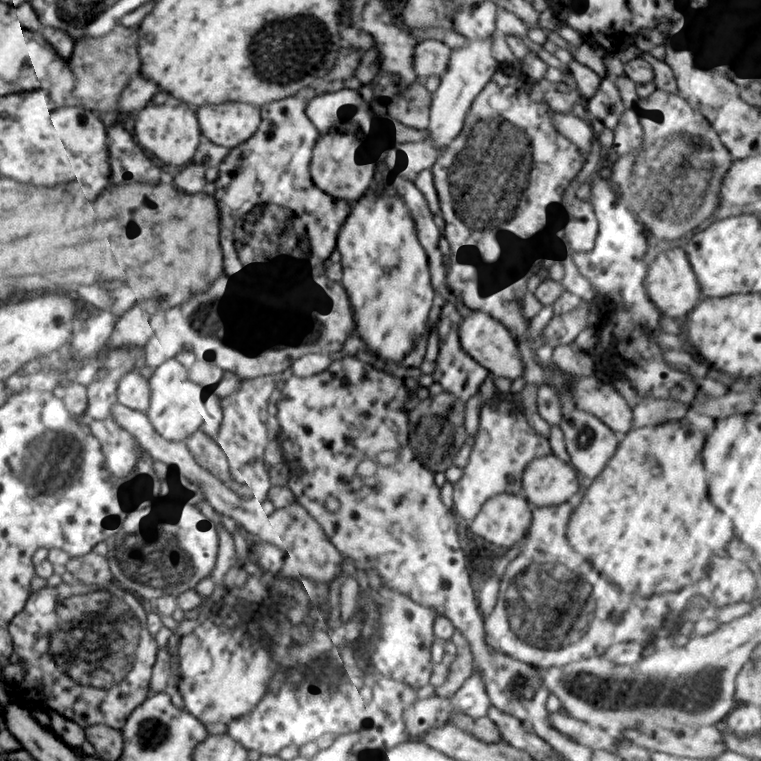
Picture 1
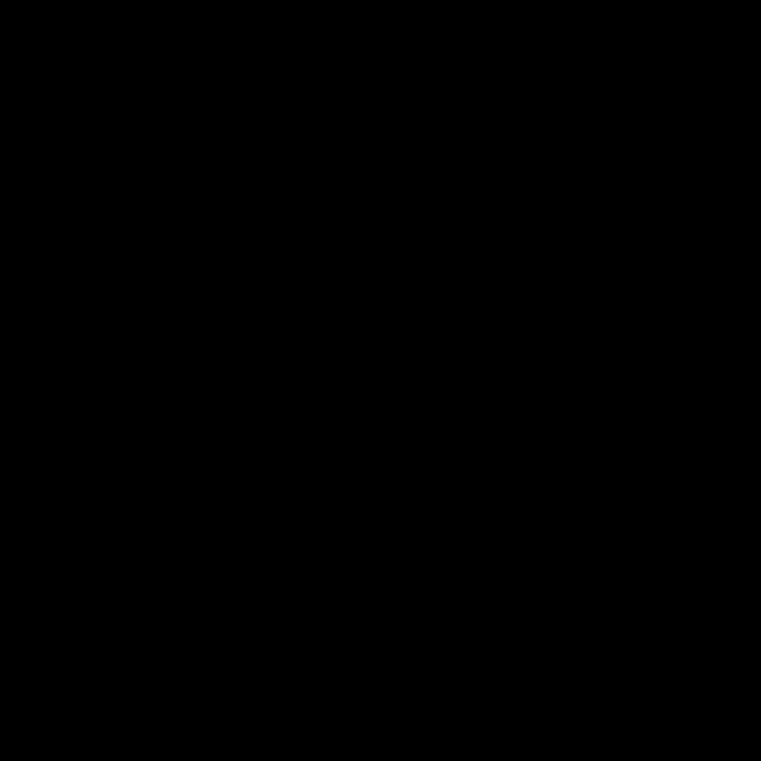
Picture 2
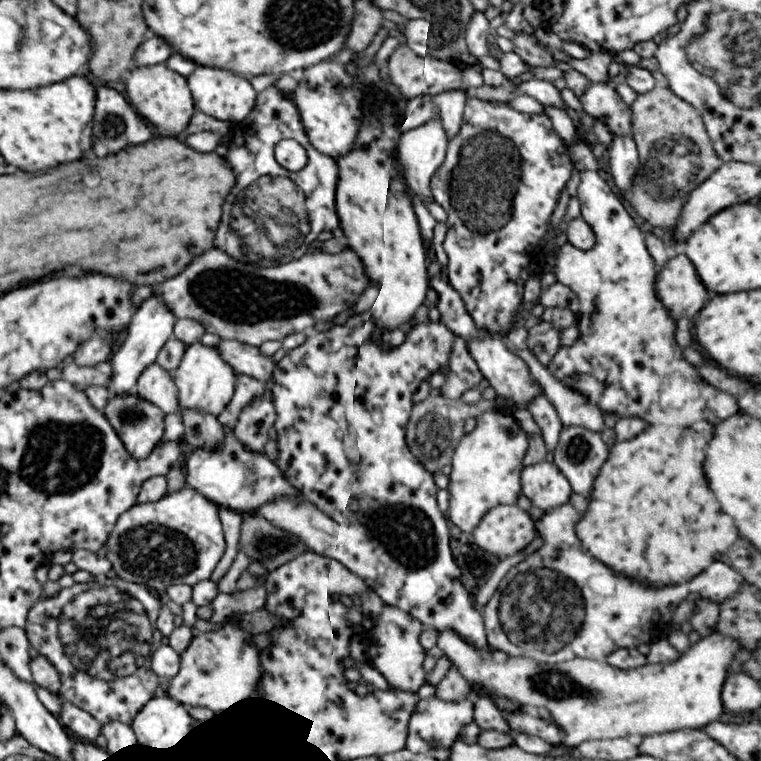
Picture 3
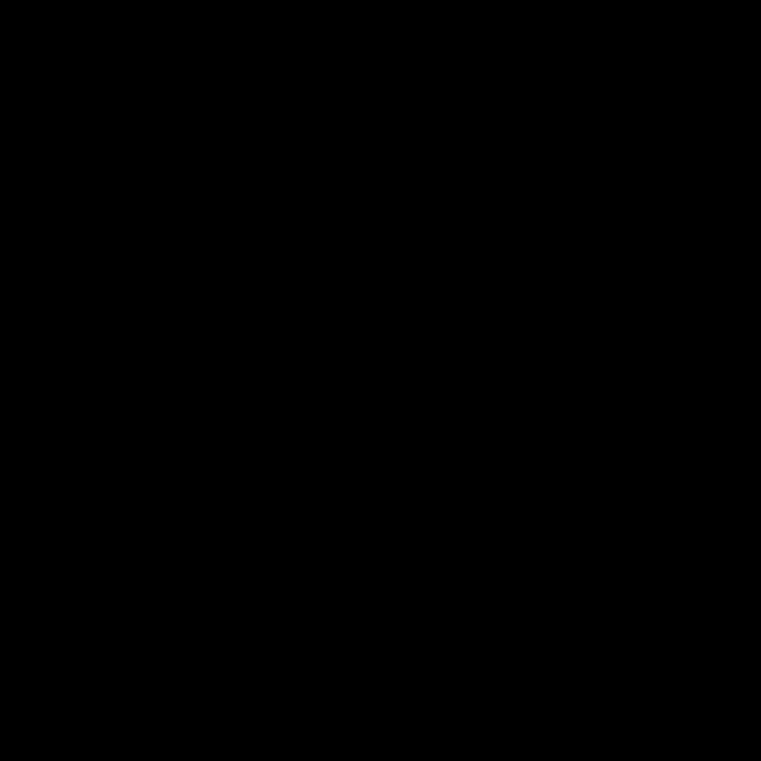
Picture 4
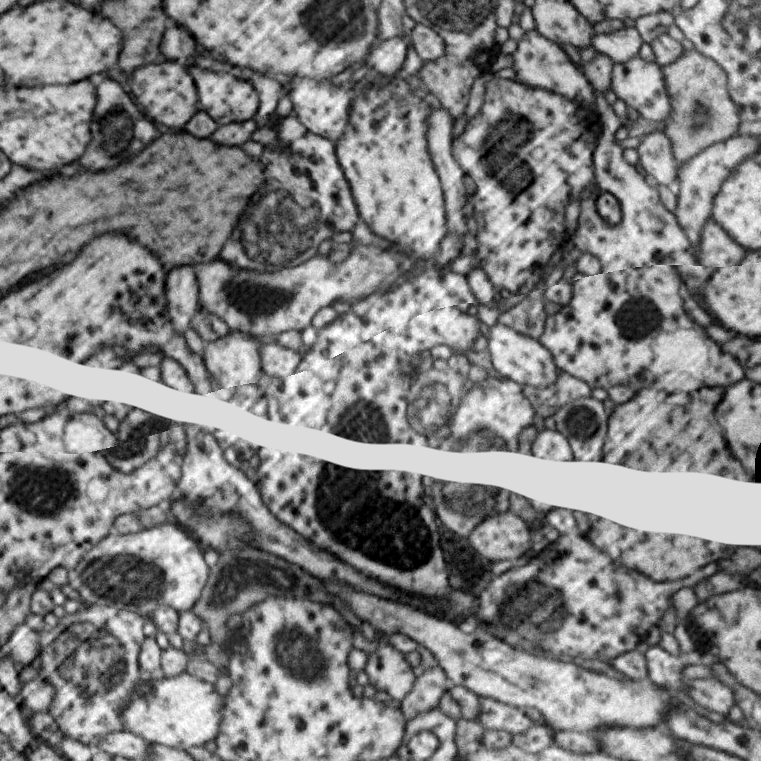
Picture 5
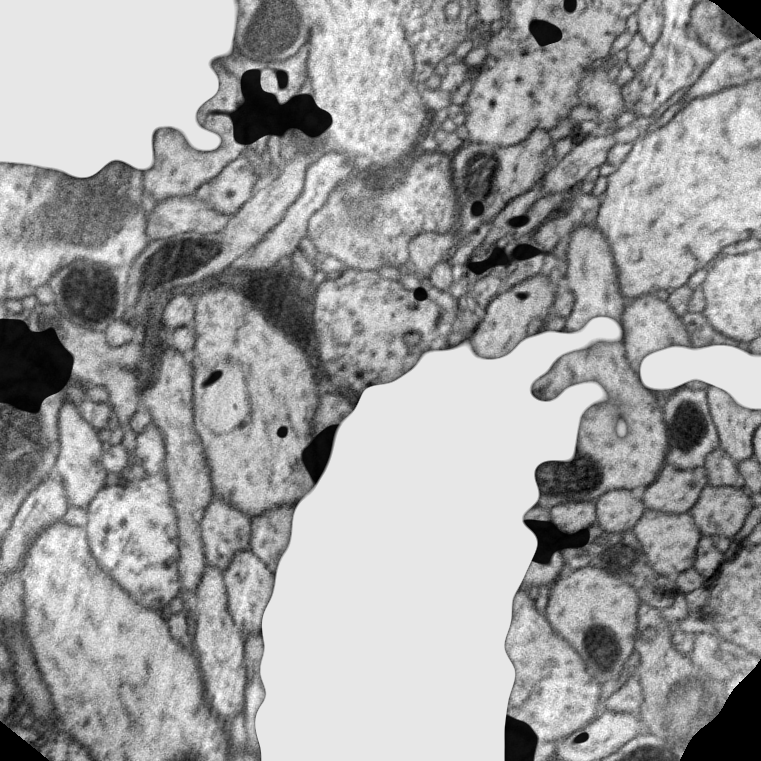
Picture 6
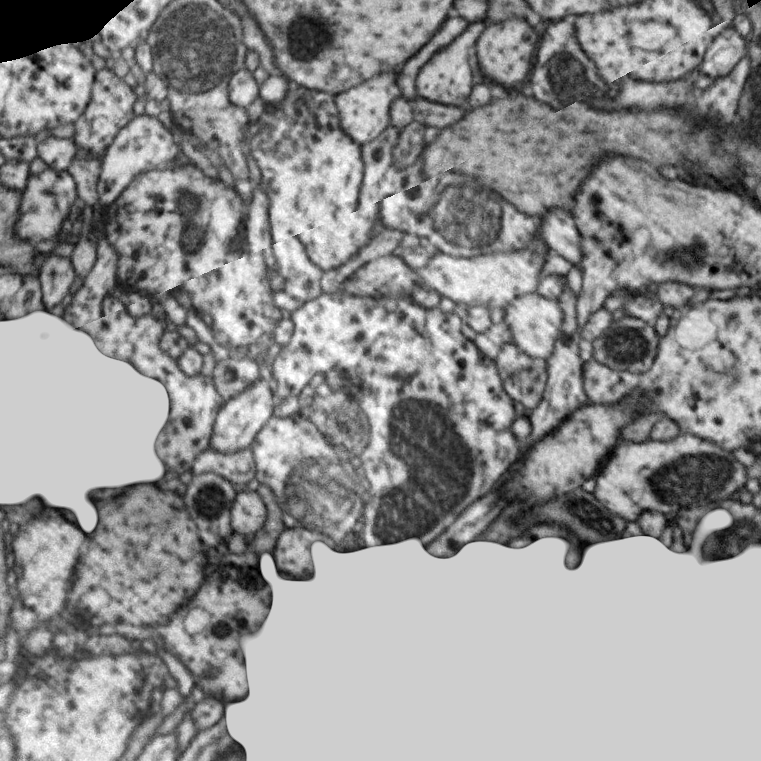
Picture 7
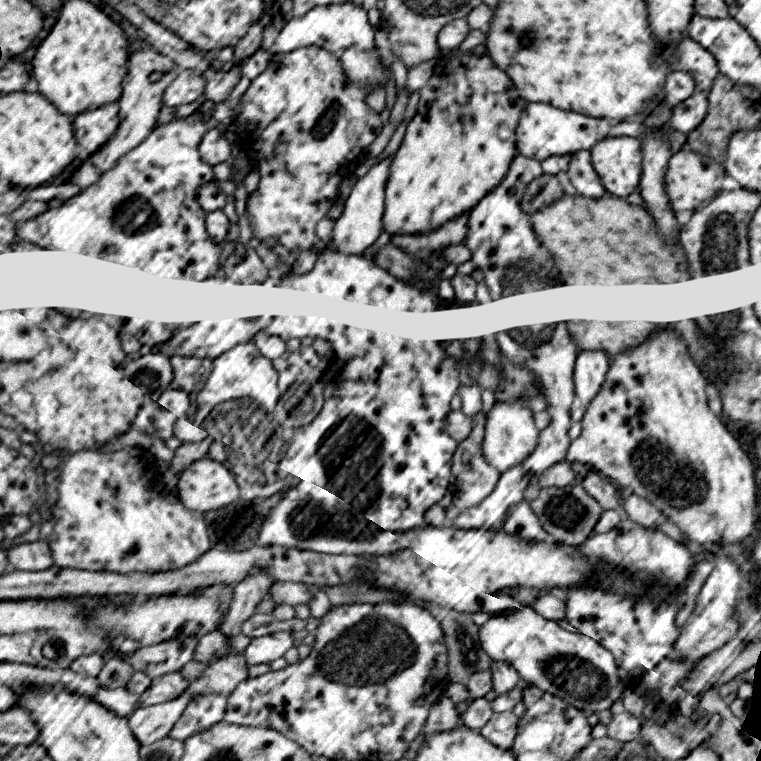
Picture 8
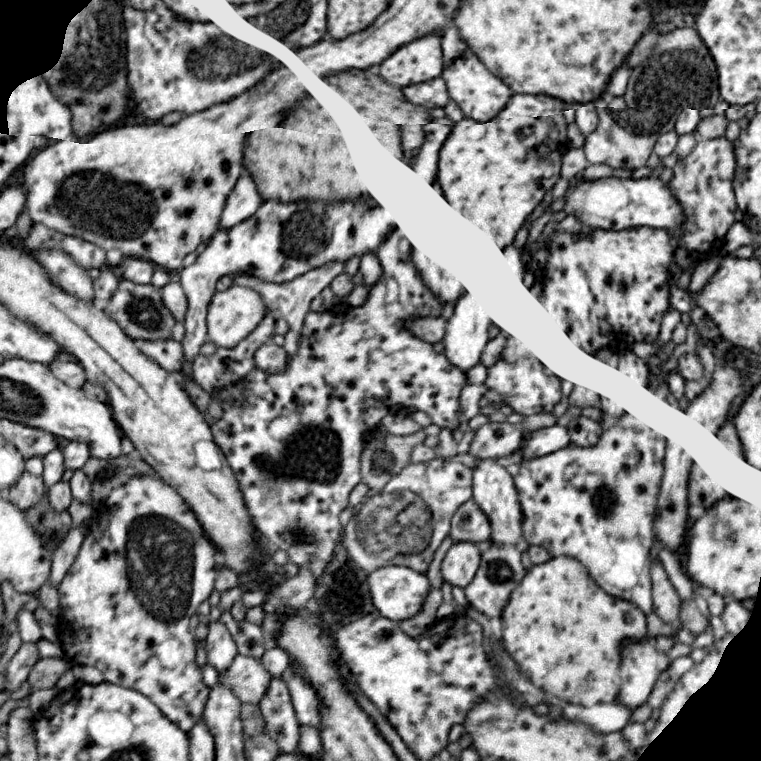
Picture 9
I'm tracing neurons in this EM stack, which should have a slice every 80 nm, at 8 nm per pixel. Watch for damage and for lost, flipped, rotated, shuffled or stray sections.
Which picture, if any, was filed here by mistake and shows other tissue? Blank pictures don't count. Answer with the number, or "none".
6

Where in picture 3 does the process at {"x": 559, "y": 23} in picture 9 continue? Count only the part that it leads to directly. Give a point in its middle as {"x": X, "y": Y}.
{"x": 274, "y": 1}

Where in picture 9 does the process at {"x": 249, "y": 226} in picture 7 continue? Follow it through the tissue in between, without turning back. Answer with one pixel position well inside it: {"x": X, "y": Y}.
{"x": 464, "y": 339}

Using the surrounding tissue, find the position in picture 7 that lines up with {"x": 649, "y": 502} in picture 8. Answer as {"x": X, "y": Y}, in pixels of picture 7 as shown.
{"x": 680, "y": 287}

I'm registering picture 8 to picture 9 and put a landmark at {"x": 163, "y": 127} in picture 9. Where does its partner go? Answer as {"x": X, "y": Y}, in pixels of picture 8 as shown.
{"x": 715, "y": 413}

